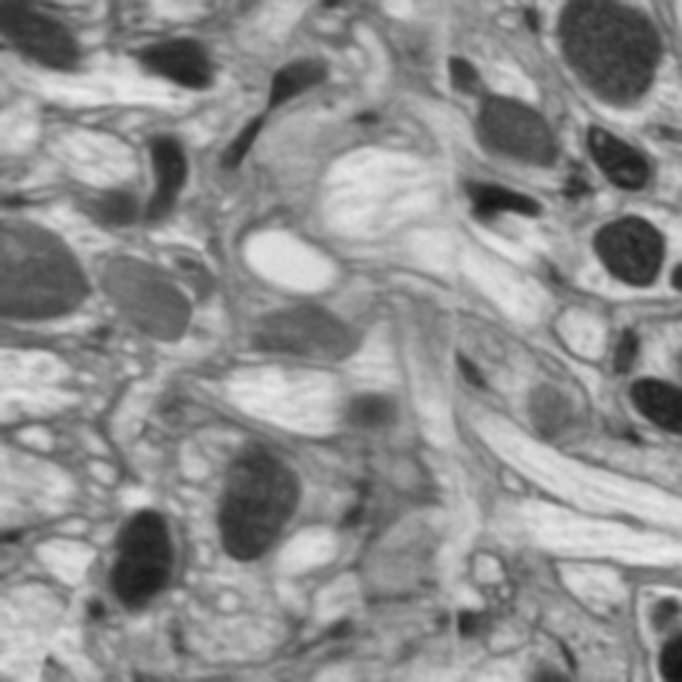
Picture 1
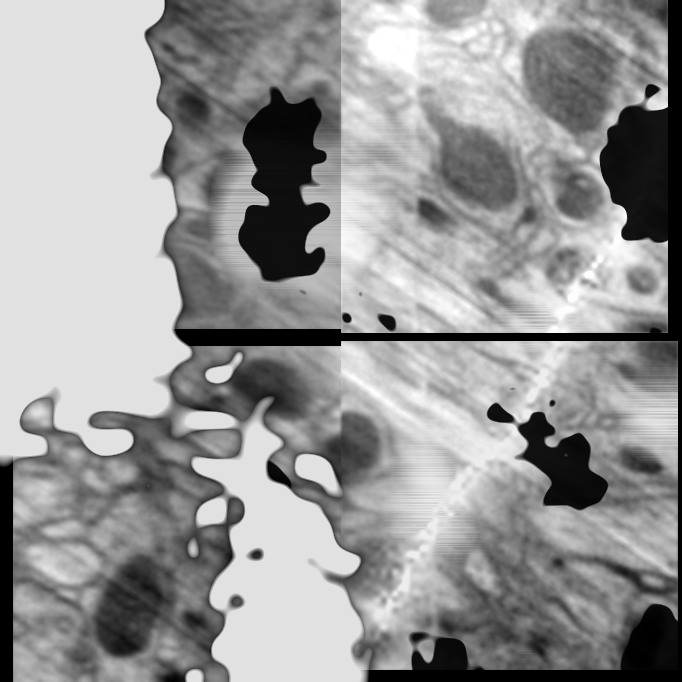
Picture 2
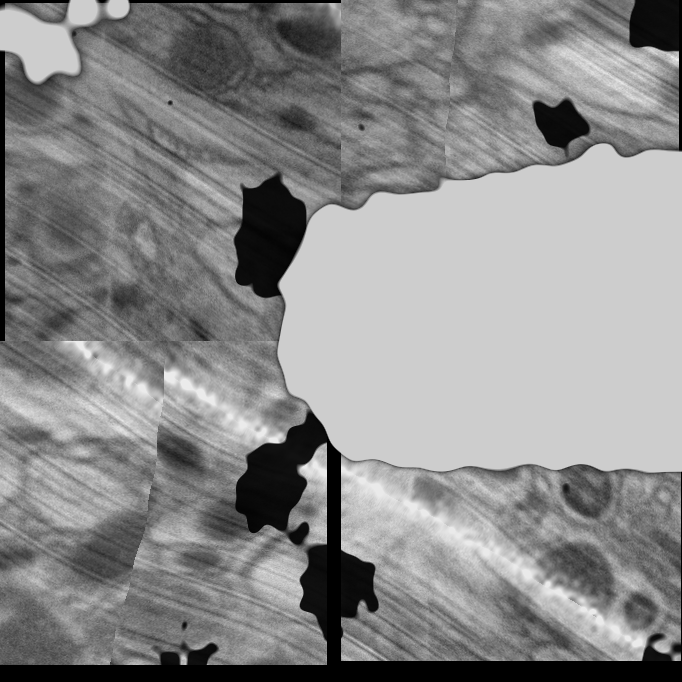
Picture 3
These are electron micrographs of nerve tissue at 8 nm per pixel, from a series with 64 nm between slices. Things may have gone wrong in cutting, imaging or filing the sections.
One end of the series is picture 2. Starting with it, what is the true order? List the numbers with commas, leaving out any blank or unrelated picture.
2, 3, 1

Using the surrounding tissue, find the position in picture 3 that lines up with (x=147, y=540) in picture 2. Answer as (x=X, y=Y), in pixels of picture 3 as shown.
(x=490, y=161)

